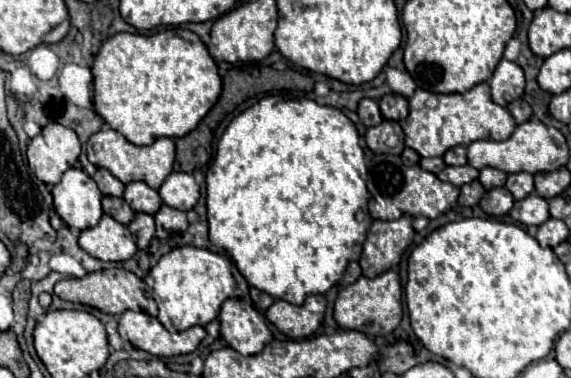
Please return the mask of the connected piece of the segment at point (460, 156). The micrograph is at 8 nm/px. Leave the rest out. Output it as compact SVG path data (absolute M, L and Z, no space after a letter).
M455 146L451 150L445 152L443 160L449 164L449 166L461 166L461 164L467 164L467 156L465 156L465 146Z

